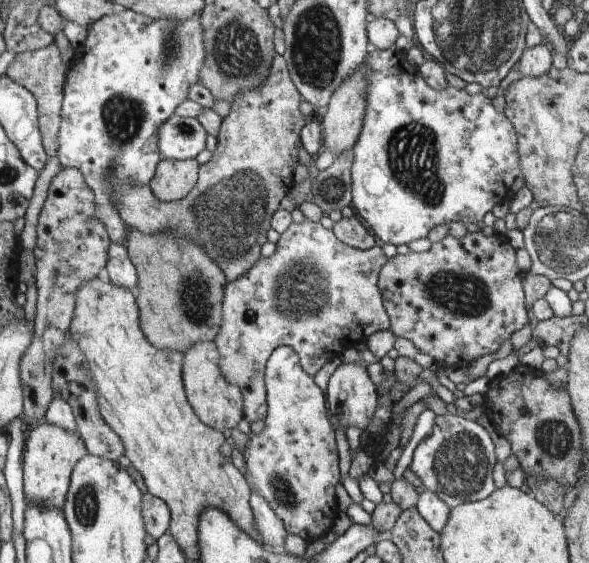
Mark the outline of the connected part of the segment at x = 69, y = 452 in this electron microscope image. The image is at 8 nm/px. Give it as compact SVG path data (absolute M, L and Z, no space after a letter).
M42 420L30 430L24 445L22 471L24 496L27 498L27 503L35 501L61 509L66 501L71 470L89 452L86 449L85 440L77 432L68 431Z

